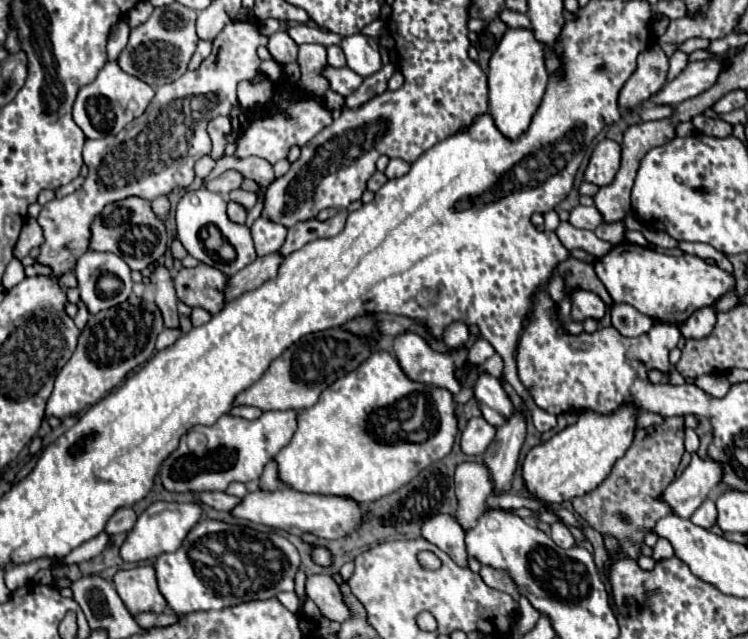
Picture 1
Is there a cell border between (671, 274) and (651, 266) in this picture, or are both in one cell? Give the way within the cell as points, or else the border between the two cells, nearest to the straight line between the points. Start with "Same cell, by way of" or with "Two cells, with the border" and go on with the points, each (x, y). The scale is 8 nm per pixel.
Same cell, by way of (658, 268)

